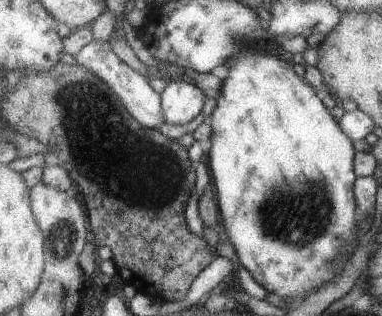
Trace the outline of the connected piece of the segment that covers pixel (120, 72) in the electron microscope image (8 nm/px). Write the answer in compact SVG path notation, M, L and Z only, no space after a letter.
M92 42L83 51L75 56L76 65L95 73L107 86L110 86L115 94L123 101L126 109L129 109L143 125L155 127L165 121L163 110L163 97L157 91L153 91L153 85L149 76L141 74L131 65L121 60L109 42Z

